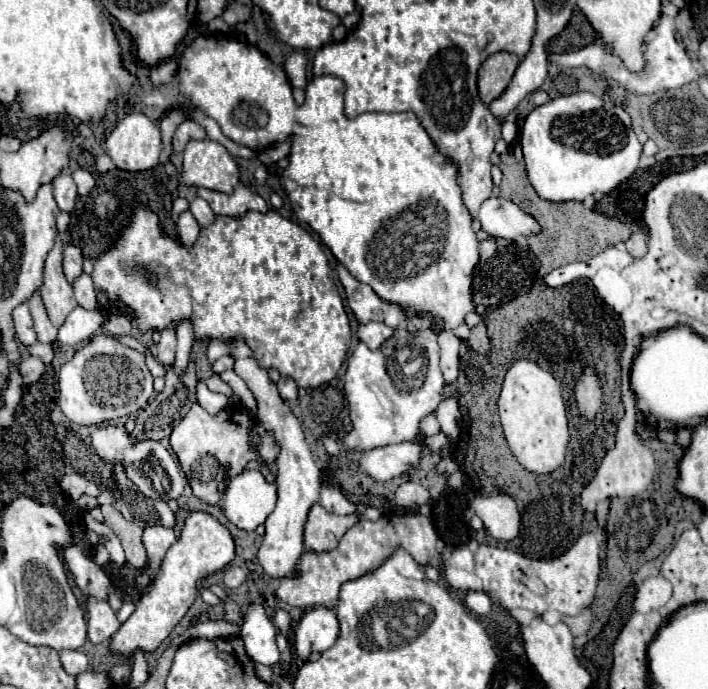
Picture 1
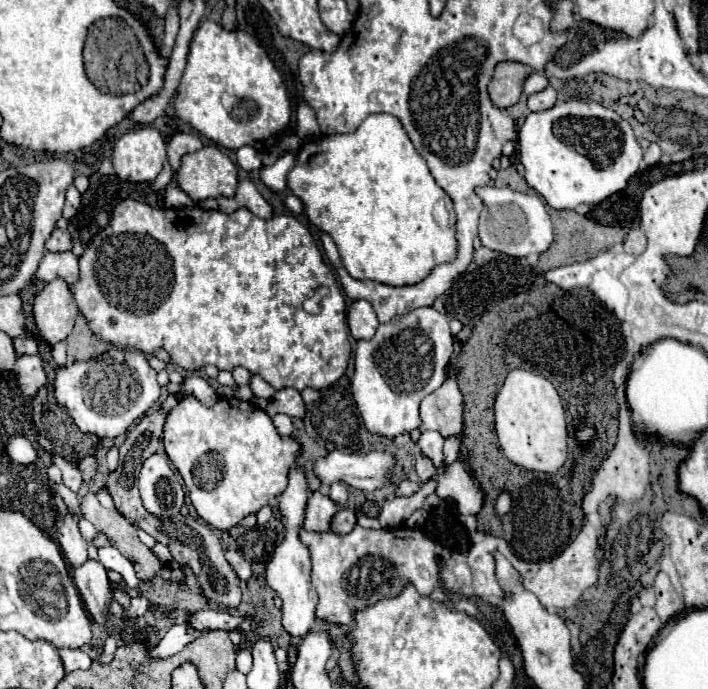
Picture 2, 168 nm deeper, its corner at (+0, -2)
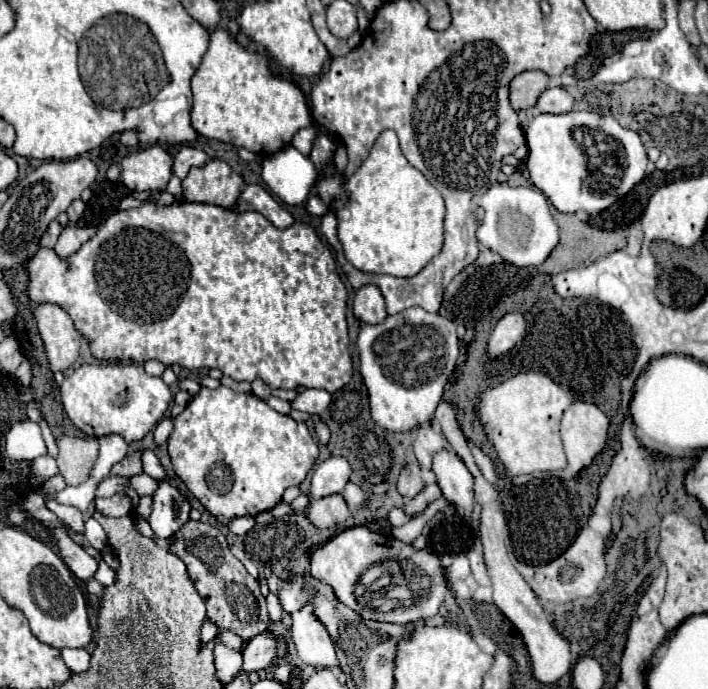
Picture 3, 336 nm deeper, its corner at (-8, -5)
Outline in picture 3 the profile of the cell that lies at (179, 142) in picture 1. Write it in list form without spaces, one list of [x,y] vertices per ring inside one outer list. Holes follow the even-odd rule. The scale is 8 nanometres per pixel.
[[[183,145],[179,149],[179,153],[175,155],[175,163],[173,163],[173,173],[179,179],[185,179],[191,167],[203,167],[207,163],[207,153],[203,149],[195,149],[189,145]]]

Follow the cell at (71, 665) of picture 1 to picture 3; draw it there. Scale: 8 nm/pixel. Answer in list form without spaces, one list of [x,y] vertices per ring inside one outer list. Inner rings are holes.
[[[61,649],[61,655],[67,663],[67,667],[73,671],[73,673],[83,673],[91,667],[91,655],[85,651],[85,649]]]

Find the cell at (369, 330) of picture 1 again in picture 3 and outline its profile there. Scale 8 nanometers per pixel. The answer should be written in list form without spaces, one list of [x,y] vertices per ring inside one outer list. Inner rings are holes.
[[[365,285],[357,291],[353,301],[353,313],[361,323],[377,325],[379,321],[385,321],[385,301],[381,297],[381,291],[373,285]]]

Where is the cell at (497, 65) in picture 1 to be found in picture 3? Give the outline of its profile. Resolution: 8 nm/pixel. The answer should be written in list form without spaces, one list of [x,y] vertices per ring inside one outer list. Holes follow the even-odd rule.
[[[523,71],[519,77],[513,77],[509,85],[509,101],[515,111],[529,109],[537,103],[539,95],[547,89],[549,77],[543,71]]]

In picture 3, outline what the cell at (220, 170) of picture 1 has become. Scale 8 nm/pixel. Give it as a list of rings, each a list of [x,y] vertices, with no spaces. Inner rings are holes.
[[[211,159],[203,167],[193,167],[183,179],[183,197],[189,203],[209,203],[229,209],[241,195],[243,177],[223,159]]]

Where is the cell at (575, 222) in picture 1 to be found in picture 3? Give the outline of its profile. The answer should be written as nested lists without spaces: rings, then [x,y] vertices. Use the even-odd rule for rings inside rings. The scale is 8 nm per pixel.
[[[559,213],[557,223],[559,223],[559,229],[561,229],[561,239],[559,239],[559,245],[553,249],[553,253],[551,253],[539,267],[537,267],[541,273],[553,275],[553,273],[561,273],[563,269],[587,267],[587,265],[591,265],[593,261],[597,261],[599,257],[605,257],[605,255],[609,255],[611,251],[623,249],[625,243],[627,243],[623,235],[613,235],[613,233],[595,229],[595,227],[591,227],[589,223],[579,221],[577,215]]]

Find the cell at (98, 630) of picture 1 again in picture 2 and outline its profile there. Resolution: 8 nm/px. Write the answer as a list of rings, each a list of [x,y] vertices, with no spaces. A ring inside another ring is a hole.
[[[87,560],[85,564],[73,568],[73,582],[85,600],[91,616],[95,622],[105,624],[109,620],[109,602],[111,602],[111,590],[109,590],[109,578],[105,568],[97,560]]]

